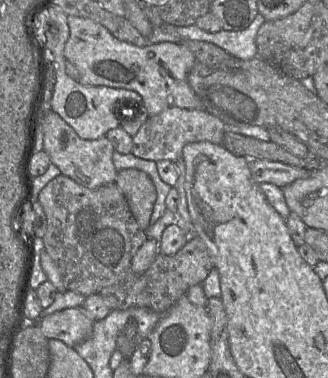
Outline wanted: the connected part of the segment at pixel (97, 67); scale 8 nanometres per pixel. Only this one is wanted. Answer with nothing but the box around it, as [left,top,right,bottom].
[64,16,202,116]

